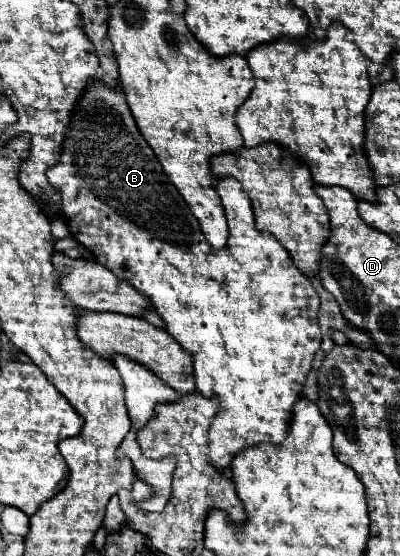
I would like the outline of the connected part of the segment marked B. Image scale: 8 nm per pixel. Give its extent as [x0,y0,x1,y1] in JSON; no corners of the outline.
[48,82,322,472]

